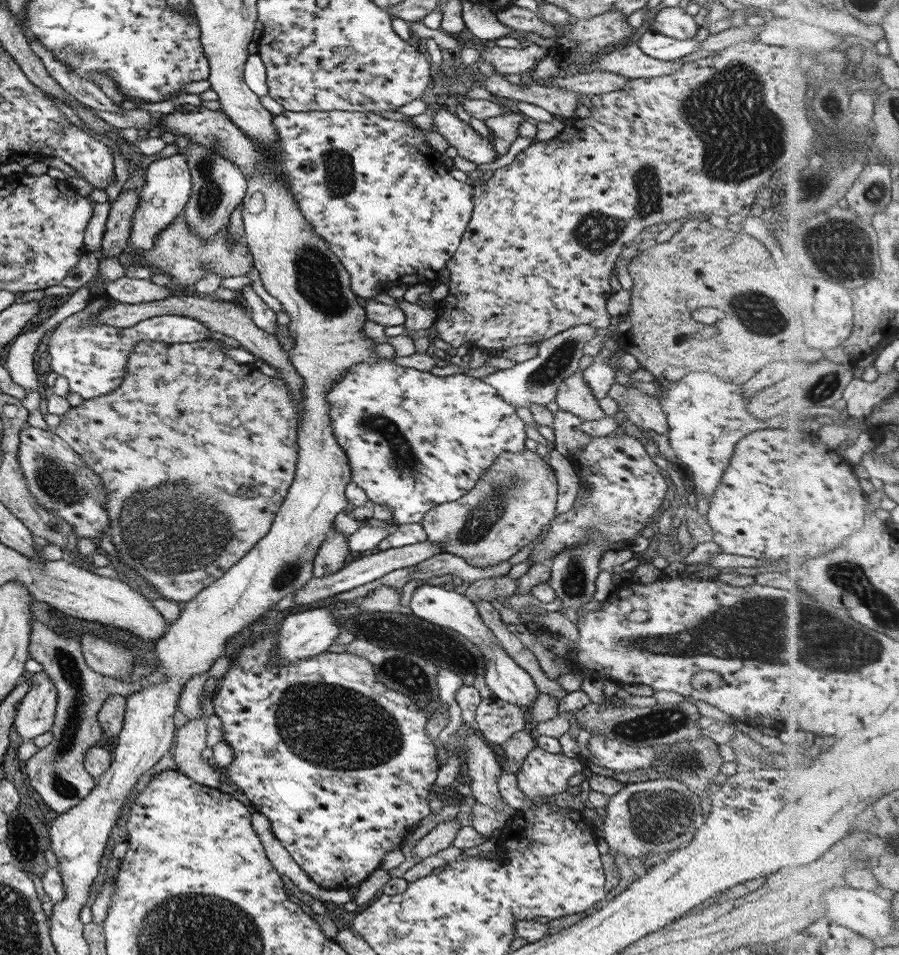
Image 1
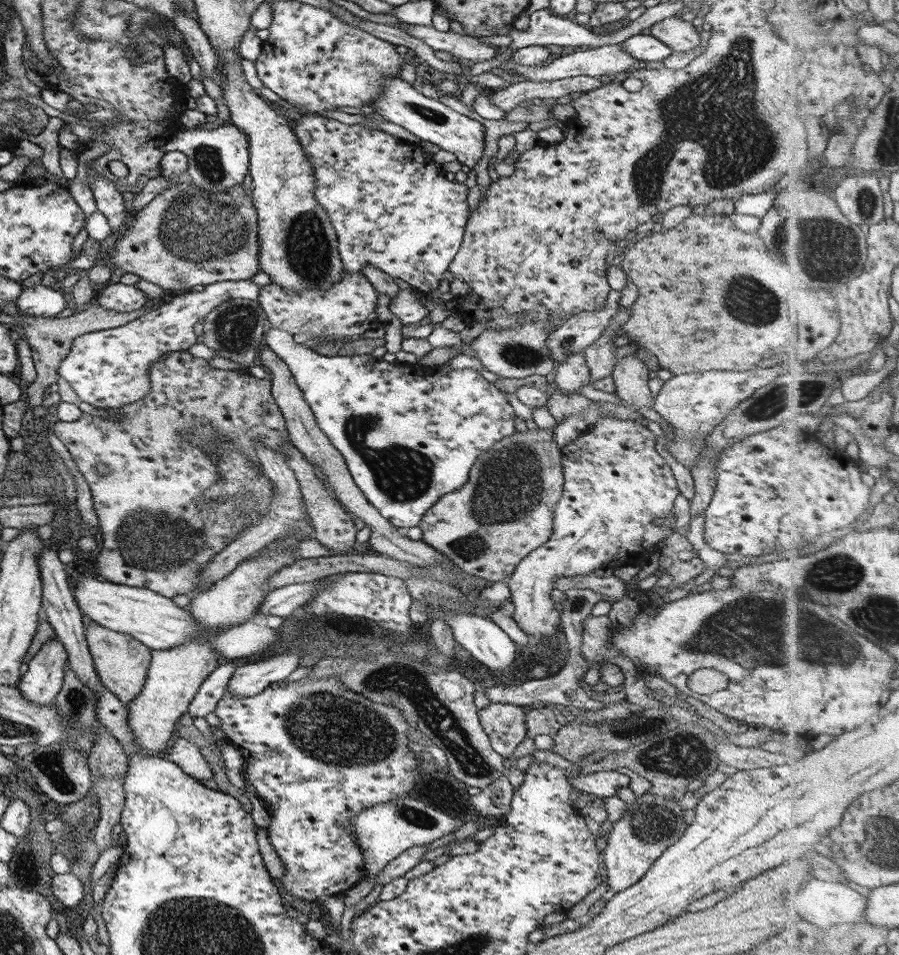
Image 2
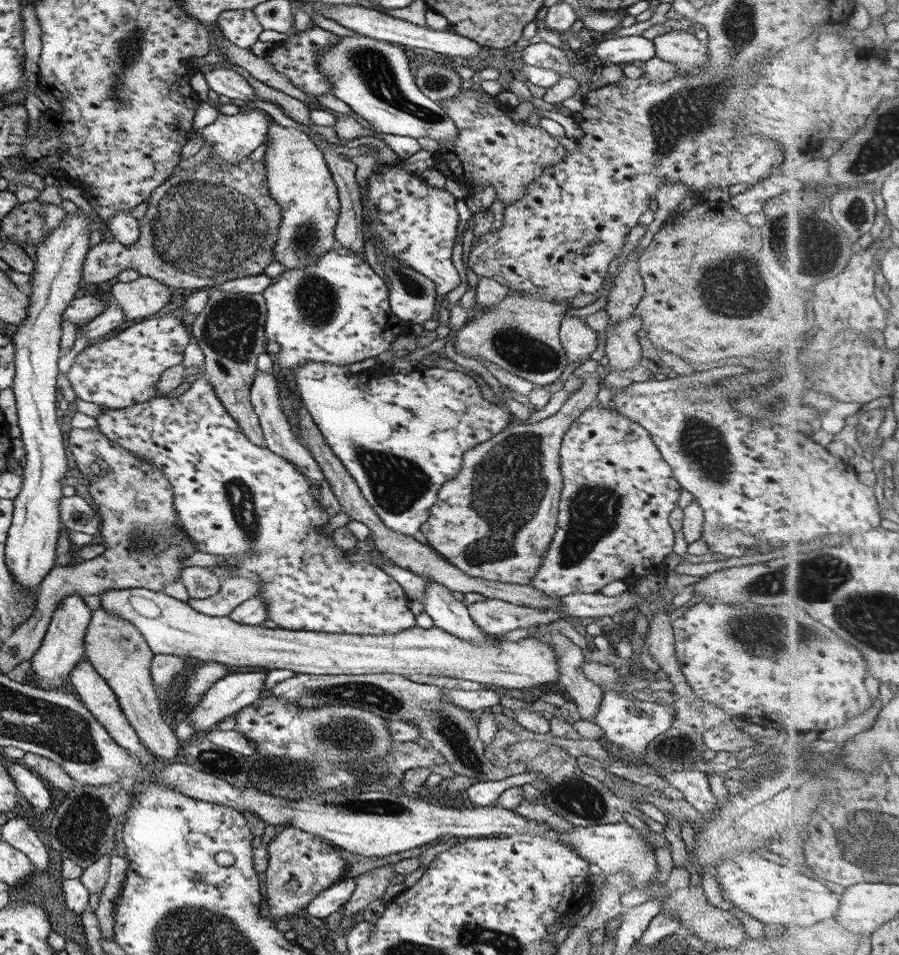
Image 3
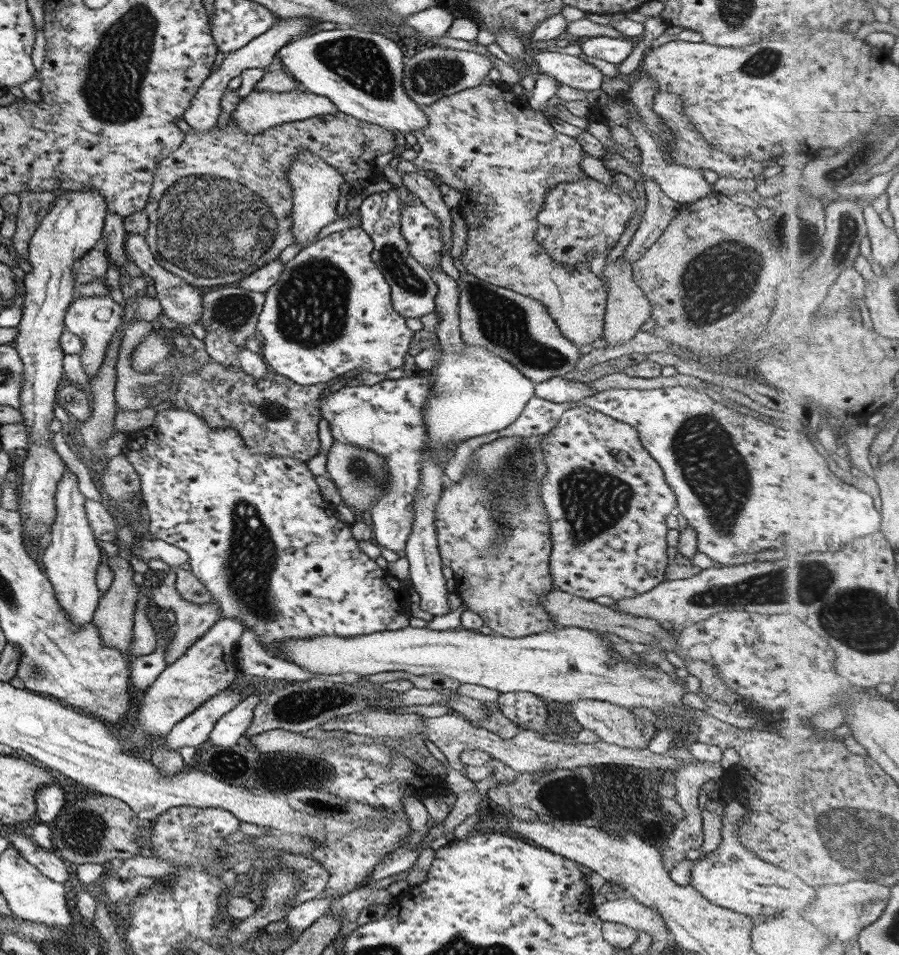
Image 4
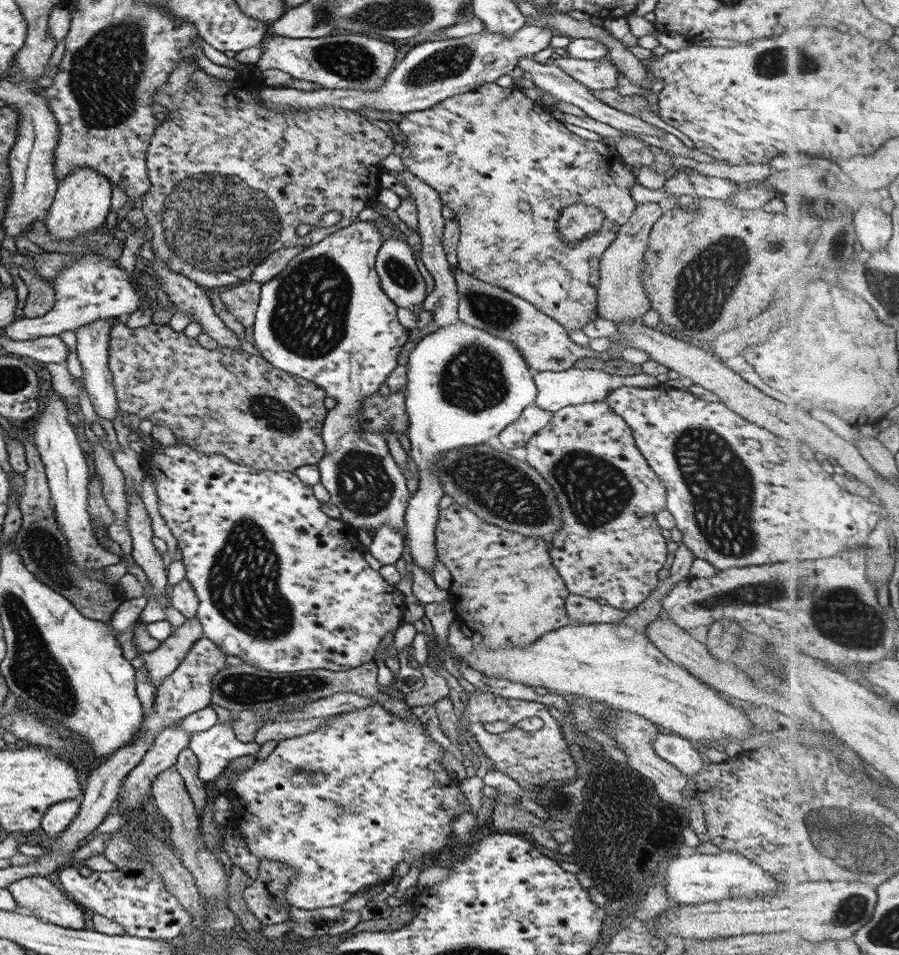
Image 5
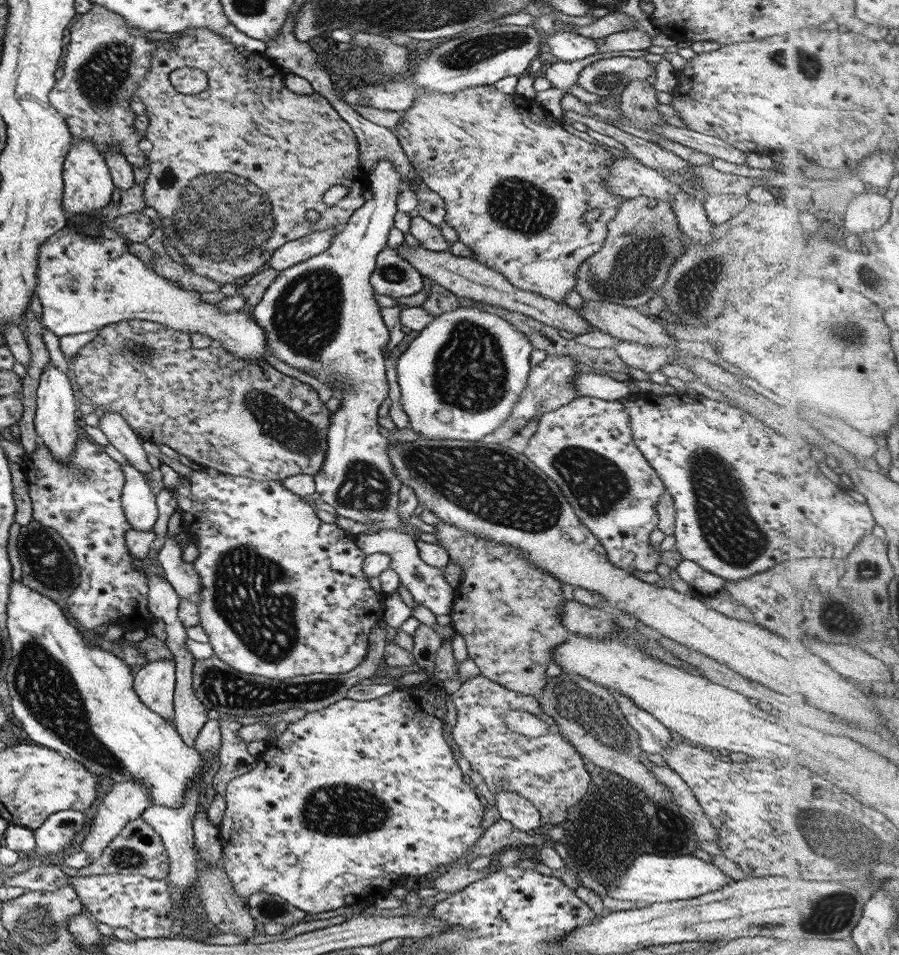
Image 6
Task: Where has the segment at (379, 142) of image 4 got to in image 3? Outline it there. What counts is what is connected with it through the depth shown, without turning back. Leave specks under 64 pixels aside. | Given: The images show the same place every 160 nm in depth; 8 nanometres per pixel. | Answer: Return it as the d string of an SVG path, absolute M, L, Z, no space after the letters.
M248 156L238 160L235 164L222 164L220 160L206 159L203 163L199 163L187 169L176 167L172 170L170 178L165 179L159 186L156 186L150 196L147 198L148 211L141 216L138 221L139 240L131 246L126 252L120 249L119 244L113 240L104 240L96 246L90 247L84 259L84 266L82 272L82 280L85 284L99 285L106 282L126 268L135 270L139 273L140 277L151 278L165 287L172 290L186 290L186 289L206 289L208 287L215 287L216 285L223 284L229 280L239 278L246 278L256 276L263 273L264 268L272 262L273 259L273 246L277 240L277 232L279 232L279 222L281 222L281 215L279 215L279 207L277 203L270 197L267 192L266 180L264 175L265 169L263 161L251 161Z

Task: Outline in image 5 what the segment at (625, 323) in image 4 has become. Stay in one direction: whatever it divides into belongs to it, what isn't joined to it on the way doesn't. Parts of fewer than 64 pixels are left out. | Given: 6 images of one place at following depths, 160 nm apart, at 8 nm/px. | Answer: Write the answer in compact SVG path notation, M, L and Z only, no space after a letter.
M653 203L636 204L633 213L627 221L619 227L615 239L607 246L598 261L597 303L596 313L598 320L634 320L643 316L650 309L650 301L641 285L640 270L643 267L643 256L649 248L647 243L651 227L663 213L663 209Z

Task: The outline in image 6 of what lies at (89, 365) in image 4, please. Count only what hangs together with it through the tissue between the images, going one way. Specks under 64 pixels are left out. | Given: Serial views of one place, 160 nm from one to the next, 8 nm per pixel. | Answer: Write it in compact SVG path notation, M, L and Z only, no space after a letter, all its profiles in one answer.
M103 411L98 418L98 428L107 438L109 444L114 446L125 458L126 461L142 474L150 489L161 487L155 486L147 479L147 474L151 471L147 463L147 454L143 451L137 435L129 428L129 425L123 420L123 417L111 411Z

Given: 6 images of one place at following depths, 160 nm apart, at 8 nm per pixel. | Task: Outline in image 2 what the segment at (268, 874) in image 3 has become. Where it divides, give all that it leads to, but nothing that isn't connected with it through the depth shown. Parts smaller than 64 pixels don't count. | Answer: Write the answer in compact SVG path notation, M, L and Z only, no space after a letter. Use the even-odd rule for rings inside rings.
M327 675L320 679L274 682L251 698L237 698L224 692L214 716L219 720L224 739L243 757L244 780L268 808L267 838L284 866L284 875L279 879L283 887L279 890L285 888L289 894L313 902L361 881L365 875L364 860L344 822L372 804L405 798L424 773L417 767L413 752L407 749L405 733L409 727L401 712L395 706L375 704L349 692L335 675ZM297 784L301 788L309 784L309 790L299 790Z

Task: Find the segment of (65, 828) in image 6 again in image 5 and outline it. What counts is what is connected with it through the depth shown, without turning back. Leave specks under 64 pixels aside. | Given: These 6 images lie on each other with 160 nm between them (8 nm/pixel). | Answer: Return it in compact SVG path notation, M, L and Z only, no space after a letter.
M75 799L62 800L51 805L41 816L39 828L49 841L55 840L75 818L80 801Z

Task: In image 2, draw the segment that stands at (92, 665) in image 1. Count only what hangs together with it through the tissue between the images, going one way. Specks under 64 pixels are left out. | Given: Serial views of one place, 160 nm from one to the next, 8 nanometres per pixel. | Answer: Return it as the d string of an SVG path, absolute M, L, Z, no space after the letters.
M92 621L87 627L84 637L95 674L100 683L124 705L135 700L142 690L144 678L150 665L150 648L137 642L128 634L109 630Z

